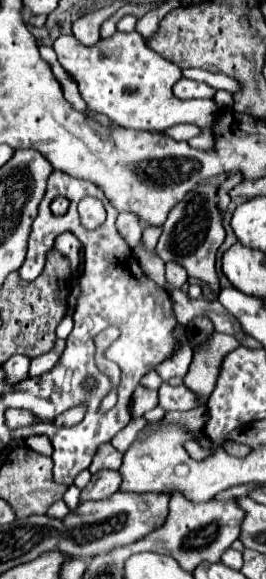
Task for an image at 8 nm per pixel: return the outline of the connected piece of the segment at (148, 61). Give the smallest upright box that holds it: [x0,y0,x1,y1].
[53,32,221,132]

